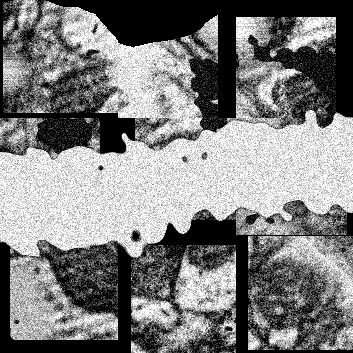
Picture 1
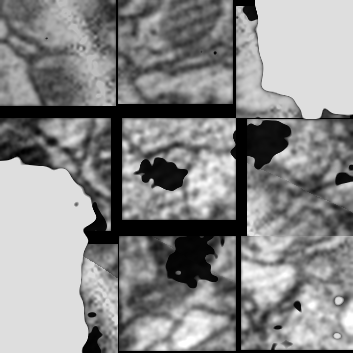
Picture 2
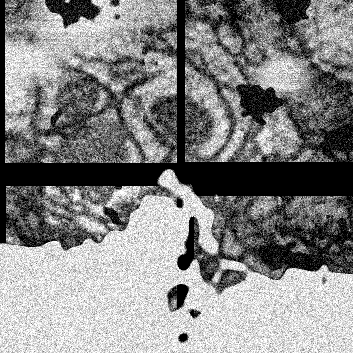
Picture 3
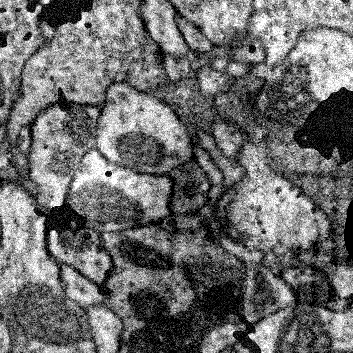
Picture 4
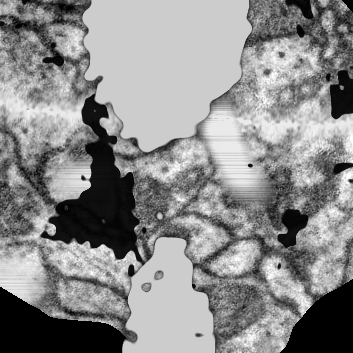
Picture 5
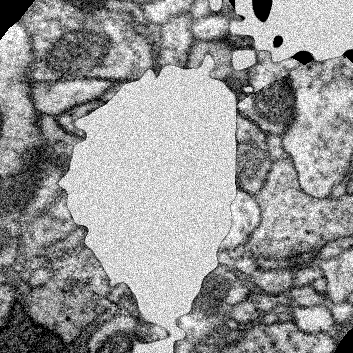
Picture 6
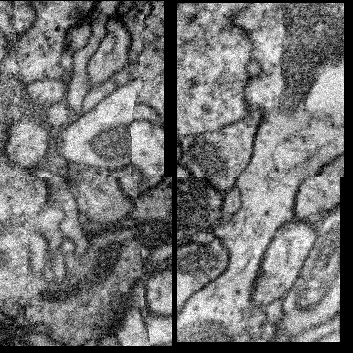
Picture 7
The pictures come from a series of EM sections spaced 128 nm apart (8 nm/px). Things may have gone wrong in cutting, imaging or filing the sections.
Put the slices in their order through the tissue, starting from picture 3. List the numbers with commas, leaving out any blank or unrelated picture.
3, 7, 5, 4, 2, 6, 1

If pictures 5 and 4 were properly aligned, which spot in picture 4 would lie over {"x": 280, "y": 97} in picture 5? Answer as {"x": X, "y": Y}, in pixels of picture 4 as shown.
{"x": 269, "y": 242}

